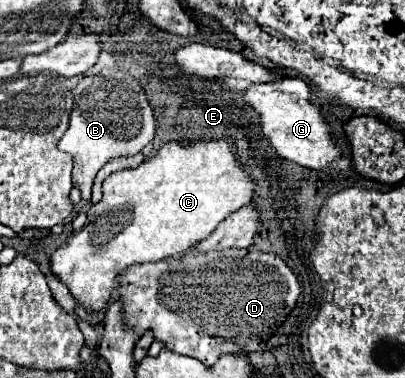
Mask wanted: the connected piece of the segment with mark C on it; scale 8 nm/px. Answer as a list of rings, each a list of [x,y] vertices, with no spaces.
[[[224,140],[198,142],[194,146],[166,142],[156,156],[146,158],[138,168],[118,170],[104,180],[102,200],[88,210],[86,226],[74,232],[66,244],[56,248],[50,258],[50,270],[62,284],[66,284],[76,304],[90,308],[92,312],[100,312],[108,306],[110,294],[114,286],[118,286],[118,276],[124,270],[136,264],[186,254],[194,244],[208,238],[228,214],[248,204],[252,190],[252,180],[236,162]]]

